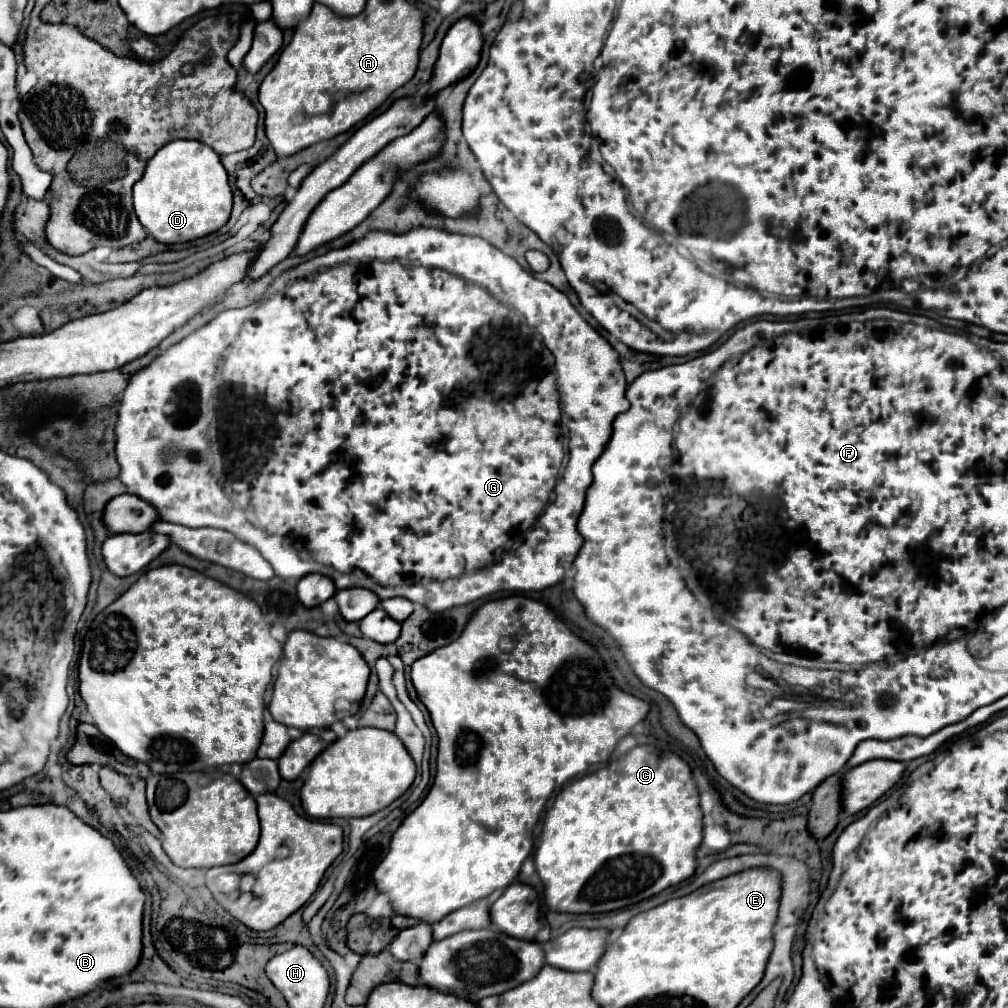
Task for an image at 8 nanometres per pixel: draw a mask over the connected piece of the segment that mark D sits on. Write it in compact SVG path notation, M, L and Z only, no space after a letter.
M173 141L157 151L149 161L143 177L133 185L133 205L141 225L159 241L159 243L185 243L199 237L205 237L221 229L231 215L233 193L227 181L227 171L221 165L219 155L209 149L209 145L199 141Z

